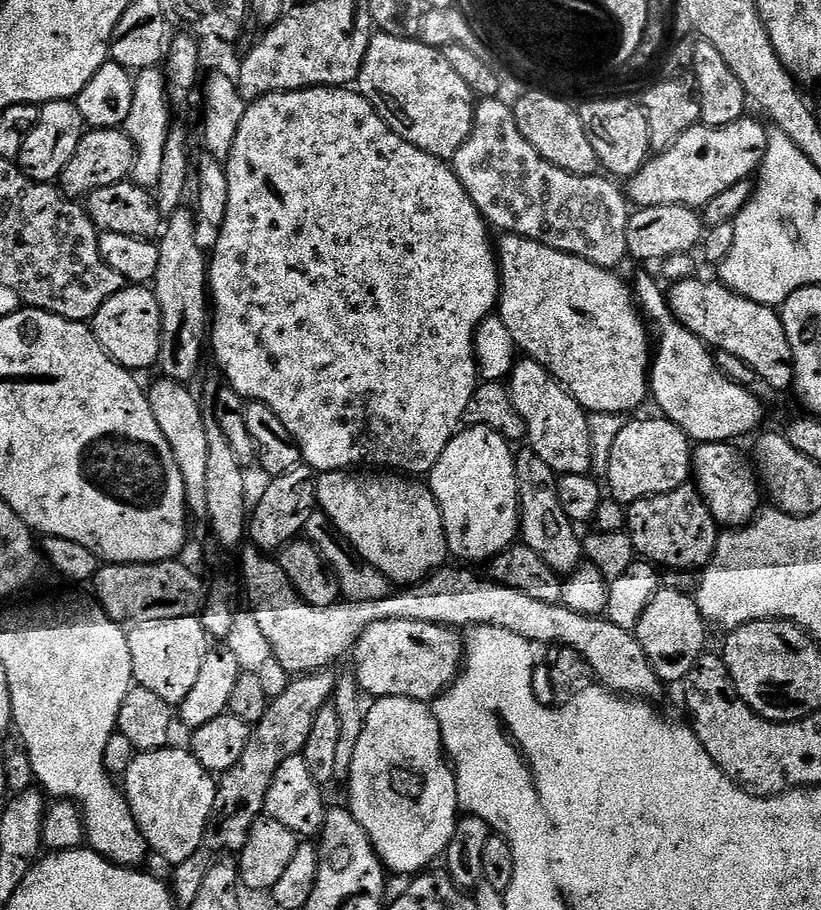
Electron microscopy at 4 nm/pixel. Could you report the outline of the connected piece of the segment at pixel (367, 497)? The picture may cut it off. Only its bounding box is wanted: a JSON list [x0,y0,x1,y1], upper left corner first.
[317,470,450,585]

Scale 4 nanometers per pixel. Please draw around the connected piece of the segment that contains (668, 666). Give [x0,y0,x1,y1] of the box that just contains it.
[635,586,708,685]

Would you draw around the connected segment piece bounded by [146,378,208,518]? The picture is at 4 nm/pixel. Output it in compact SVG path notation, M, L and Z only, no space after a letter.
M159 378L152 385L147 385L150 410L154 410L154 422L162 429L170 450L174 452L174 462L178 462L178 470L182 472L182 482L186 486L186 502L188 511L193 517L207 517L208 503L206 502L206 465L208 439L204 426L205 409L200 409L194 393L188 389L187 383L179 380Z

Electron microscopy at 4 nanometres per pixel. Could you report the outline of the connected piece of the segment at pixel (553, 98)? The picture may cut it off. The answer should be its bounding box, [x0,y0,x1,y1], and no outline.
[512,90,601,176]

